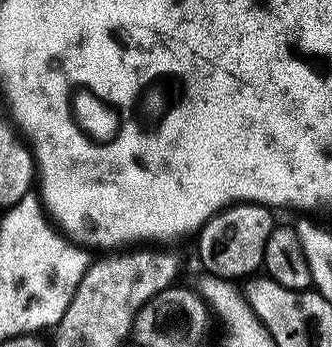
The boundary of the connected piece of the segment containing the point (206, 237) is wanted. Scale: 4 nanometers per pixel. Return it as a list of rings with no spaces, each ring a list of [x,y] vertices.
[[[235,204],[227,206],[225,210],[218,211],[213,218],[209,218],[197,231],[198,238],[198,258],[202,261],[202,266],[206,269],[207,275],[216,278],[225,278],[227,280],[238,280],[234,278],[249,279],[255,272],[263,269],[264,244],[268,244],[268,236],[272,236],[276,225],[276,219],[273,218],[271,211],[265,206],[257,204]]]

